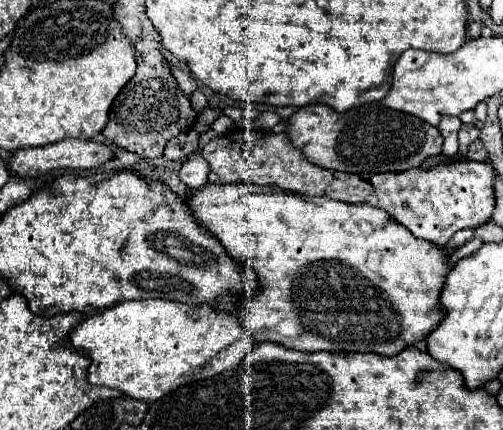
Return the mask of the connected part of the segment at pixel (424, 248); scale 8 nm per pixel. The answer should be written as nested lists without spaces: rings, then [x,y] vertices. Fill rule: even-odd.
[[[225,184],[225,186],[203,186],[199,190],[191,190],[191,196],[187,200],[189,208],[193,208],[195,218],[223,244],[223,248],[233,256],[237,262],[243,262],[251,266],[261,282],[261,290],[255,298],[241,304],[241,318],[245,330],[251,334],[251,338],[259,342],[277,342],[287,348],[303,350],[303,352],[375,352],[381,356],[395,356],[407,346],[417,344],[419,340],[427,338],[433,328],[443,320],[441,314],[441,290],[445,284],[445,276],[449,274],[449,256],[451,252],[447,248],[441,248],[437,244],[429,244],[427,240],[419,240],[407,232],[401,224],[395,224],[387,212],[379,208],[371,208],[369,204],[345,204],[333,198],[303,198],[295,196],[293,192],[277,192],[275,188],[263,188],[263,186],[249,186],[249,184]]]

